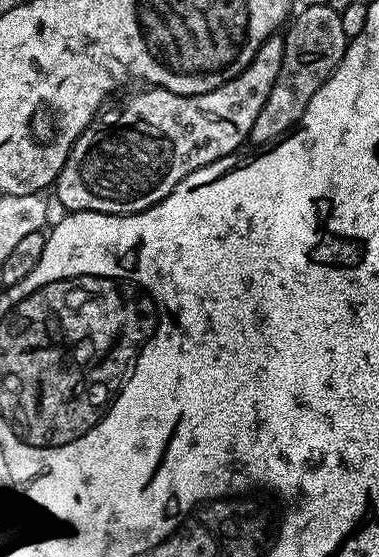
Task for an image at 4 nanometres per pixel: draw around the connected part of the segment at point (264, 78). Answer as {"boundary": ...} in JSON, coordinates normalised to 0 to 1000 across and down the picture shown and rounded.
{"boundary":[[[749,63],[710,65],[641,133],[533,172],[485,172],[422,154],[383,154],[369,160],[375,165],[311,187],[290,185],[195,255],[177,291],[148,320],[150,359],[172,372],[169,379],[280,381],[306,388],[375,381],[441,355],[493,312],[628,271],[644,260],[636,257],[657,251],[662,226],[673,226],[673,212],[683,212],[683,197],[694,197],[704,169],[715,169],[715,154],[726,154],[726,140],[736,140],[749,88]]]}

